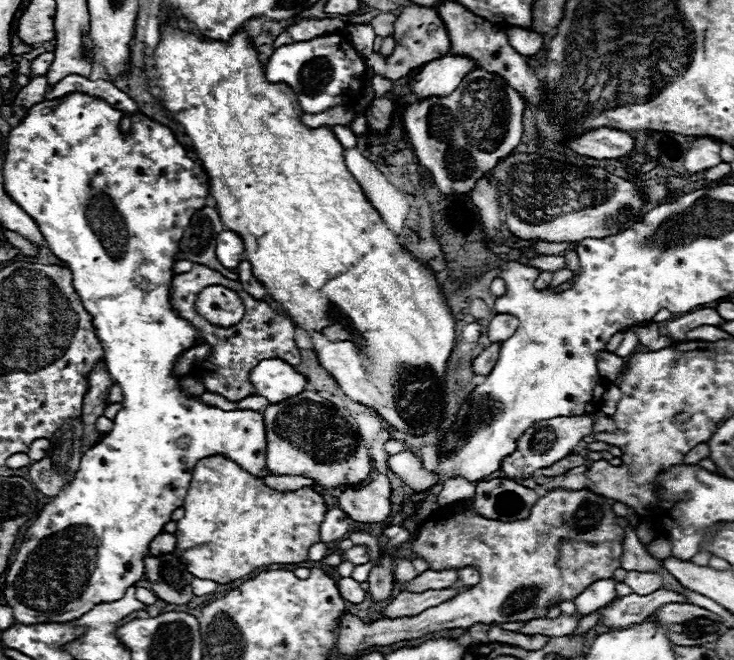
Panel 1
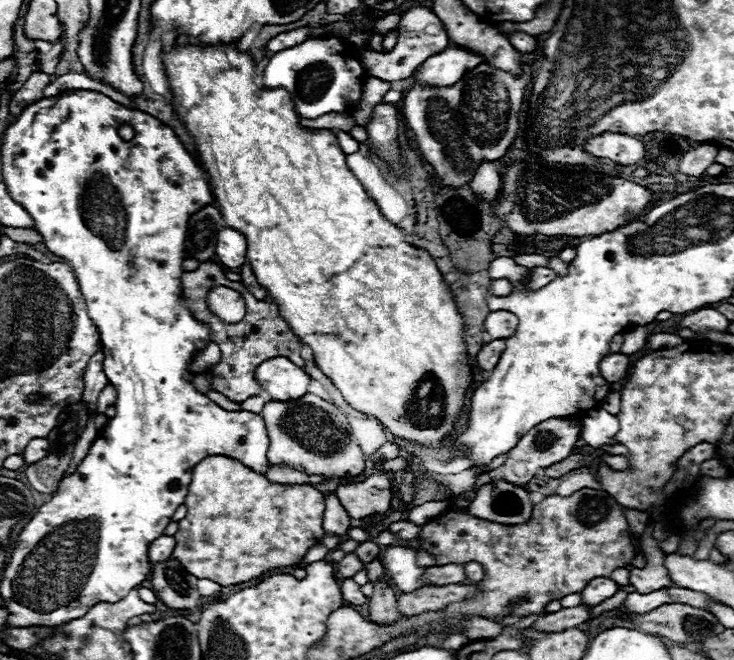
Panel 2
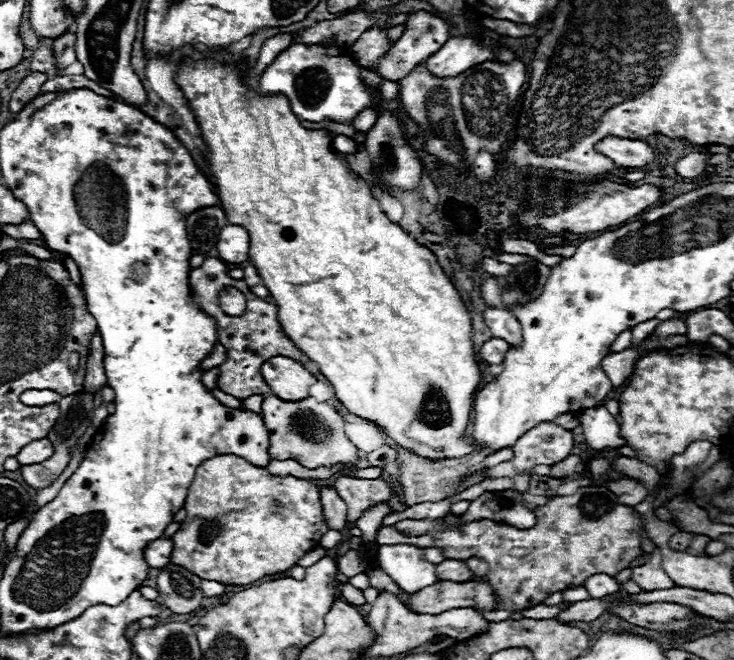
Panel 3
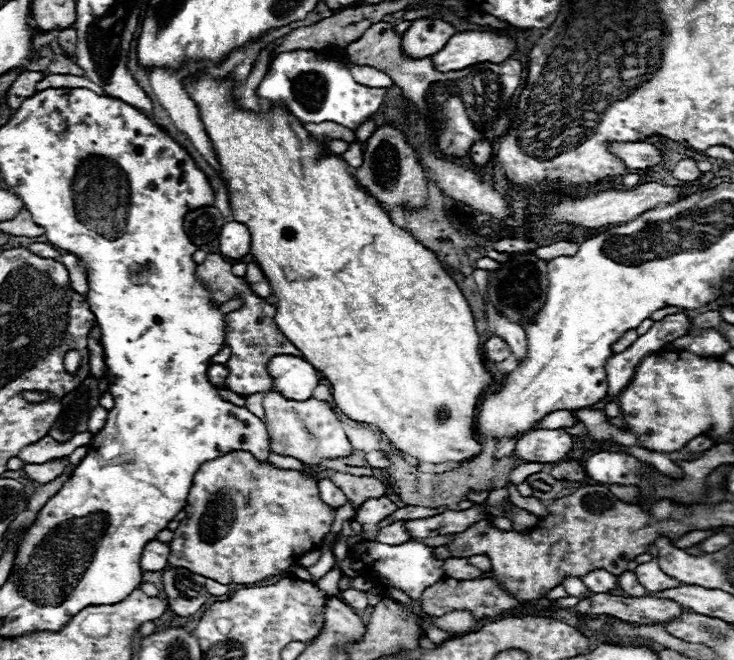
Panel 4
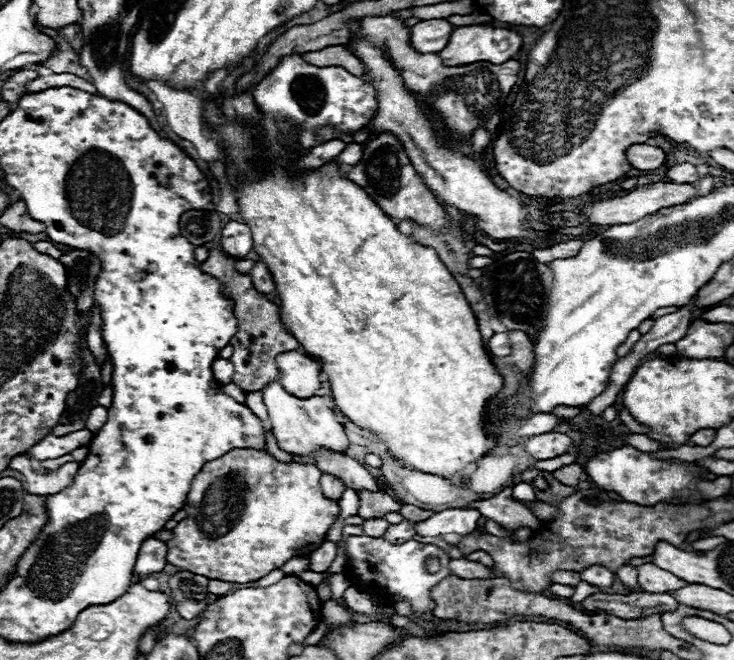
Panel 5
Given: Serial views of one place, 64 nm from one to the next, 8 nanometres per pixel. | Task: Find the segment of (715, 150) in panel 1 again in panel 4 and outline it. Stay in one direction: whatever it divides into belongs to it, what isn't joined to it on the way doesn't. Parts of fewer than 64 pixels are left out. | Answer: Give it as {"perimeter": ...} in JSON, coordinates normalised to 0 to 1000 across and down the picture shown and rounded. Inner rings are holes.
{"perimeter":[[[935,239],[935,242],[926,242],[926,245],[921,248],[921,255],[916,258],[916,267],[918,267],[921,273],[926,273],[926,276],[946,276],[946,273],[951,273],[951,270],[956,267],[956,261],[951,258],[948,242]]]}

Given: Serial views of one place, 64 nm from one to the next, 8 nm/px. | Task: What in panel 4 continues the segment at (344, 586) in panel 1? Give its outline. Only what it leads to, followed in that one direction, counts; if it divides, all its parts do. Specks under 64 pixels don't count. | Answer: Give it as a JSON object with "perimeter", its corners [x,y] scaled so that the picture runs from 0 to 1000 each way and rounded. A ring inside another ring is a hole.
{"perimeter":[[[474,891],[474,894],[469,894],[469,897],[463,900],[463,909],[466,909],[469,915],[474,915],[477,921],[482,921],[482,924],[496,924],[496,921],[501,921],[501,906],[499,906],[499,897],[493,897],[493,894]]]}

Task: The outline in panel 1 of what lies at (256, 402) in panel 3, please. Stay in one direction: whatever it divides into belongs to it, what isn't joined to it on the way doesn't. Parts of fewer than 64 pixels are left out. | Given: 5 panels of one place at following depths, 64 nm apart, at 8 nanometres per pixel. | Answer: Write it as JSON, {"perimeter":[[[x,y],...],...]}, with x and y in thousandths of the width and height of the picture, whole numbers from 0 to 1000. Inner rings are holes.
{"perimeter":[[[338,600],[335,606],[327,606],[327,609],[324,609],[324,618],[327,618],[327,621],[346,621],[346,624],[360,624],[365,612],[368,612],[368,609],[365,609],[362,603],[357,603],[357,600]]]}

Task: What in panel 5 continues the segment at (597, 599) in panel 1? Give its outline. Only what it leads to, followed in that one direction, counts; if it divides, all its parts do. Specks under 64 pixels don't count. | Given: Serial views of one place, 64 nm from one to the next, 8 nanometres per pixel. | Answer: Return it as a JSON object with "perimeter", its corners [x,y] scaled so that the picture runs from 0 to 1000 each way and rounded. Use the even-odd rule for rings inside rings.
{"perimeter":[[[815,855],[793,864],[790,873],[793,873],[793,879],[798,879],[801,885],[809,885],[809,888],[817,888],[817,891],[834,888],[834,882],[837,882],[837,867],[831,867],[826,858],[815,858]]]}

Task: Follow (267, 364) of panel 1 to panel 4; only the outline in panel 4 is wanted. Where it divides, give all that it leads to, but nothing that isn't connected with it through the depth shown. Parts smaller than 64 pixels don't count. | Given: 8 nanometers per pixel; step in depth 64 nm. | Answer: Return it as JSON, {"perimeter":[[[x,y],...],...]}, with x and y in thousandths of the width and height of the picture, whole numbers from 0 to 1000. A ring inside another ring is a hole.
{"perimeter":[[[398,536],[373,539],[365,552],[365,564],[373,573],[373,588],[398,606],[425,603],[428,588],[436,582],[433,561],[414,542]]]}

